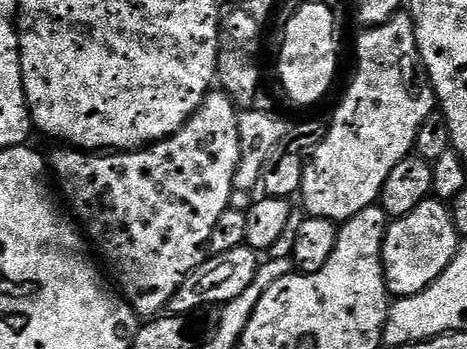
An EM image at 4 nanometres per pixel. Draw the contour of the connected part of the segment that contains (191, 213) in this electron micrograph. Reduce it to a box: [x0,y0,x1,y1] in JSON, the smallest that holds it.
[46,88,240,320]

